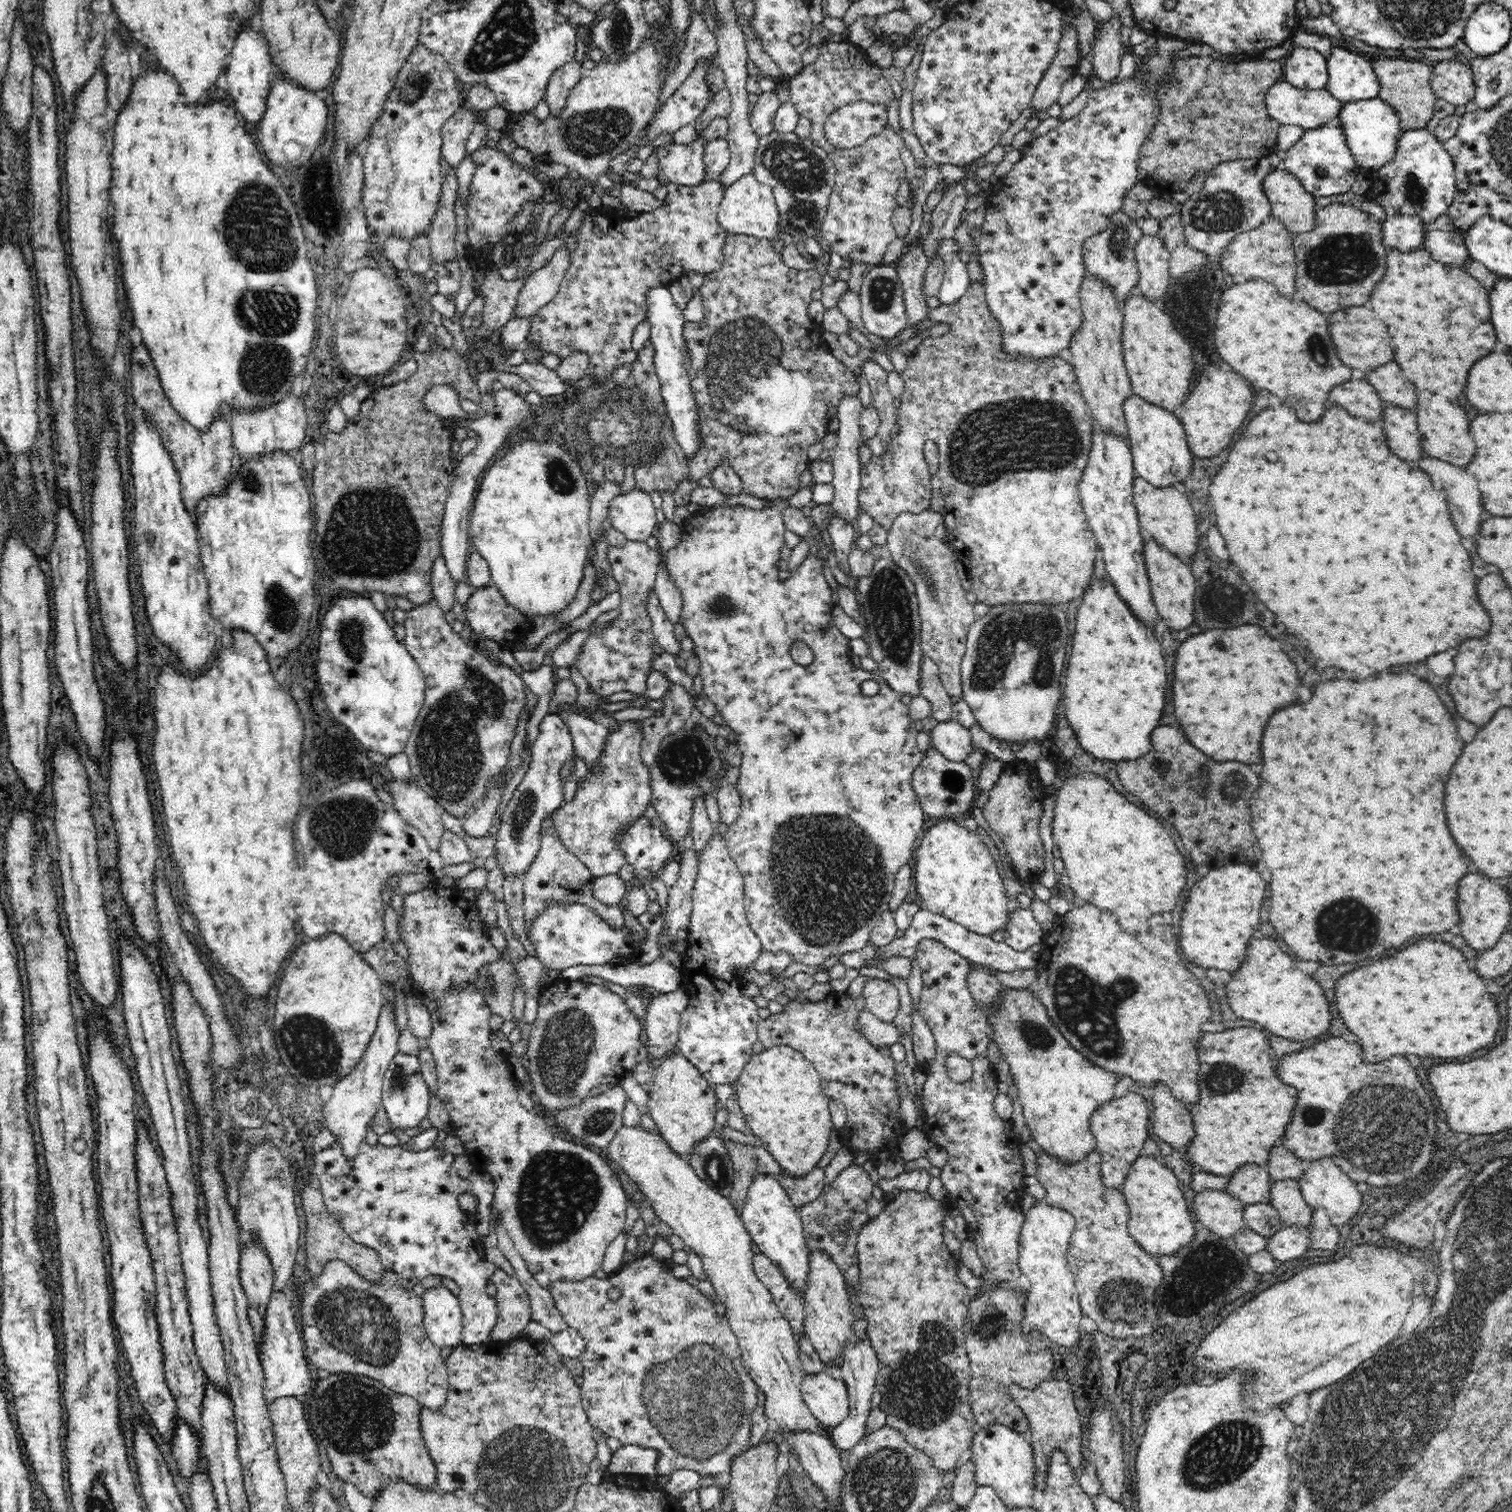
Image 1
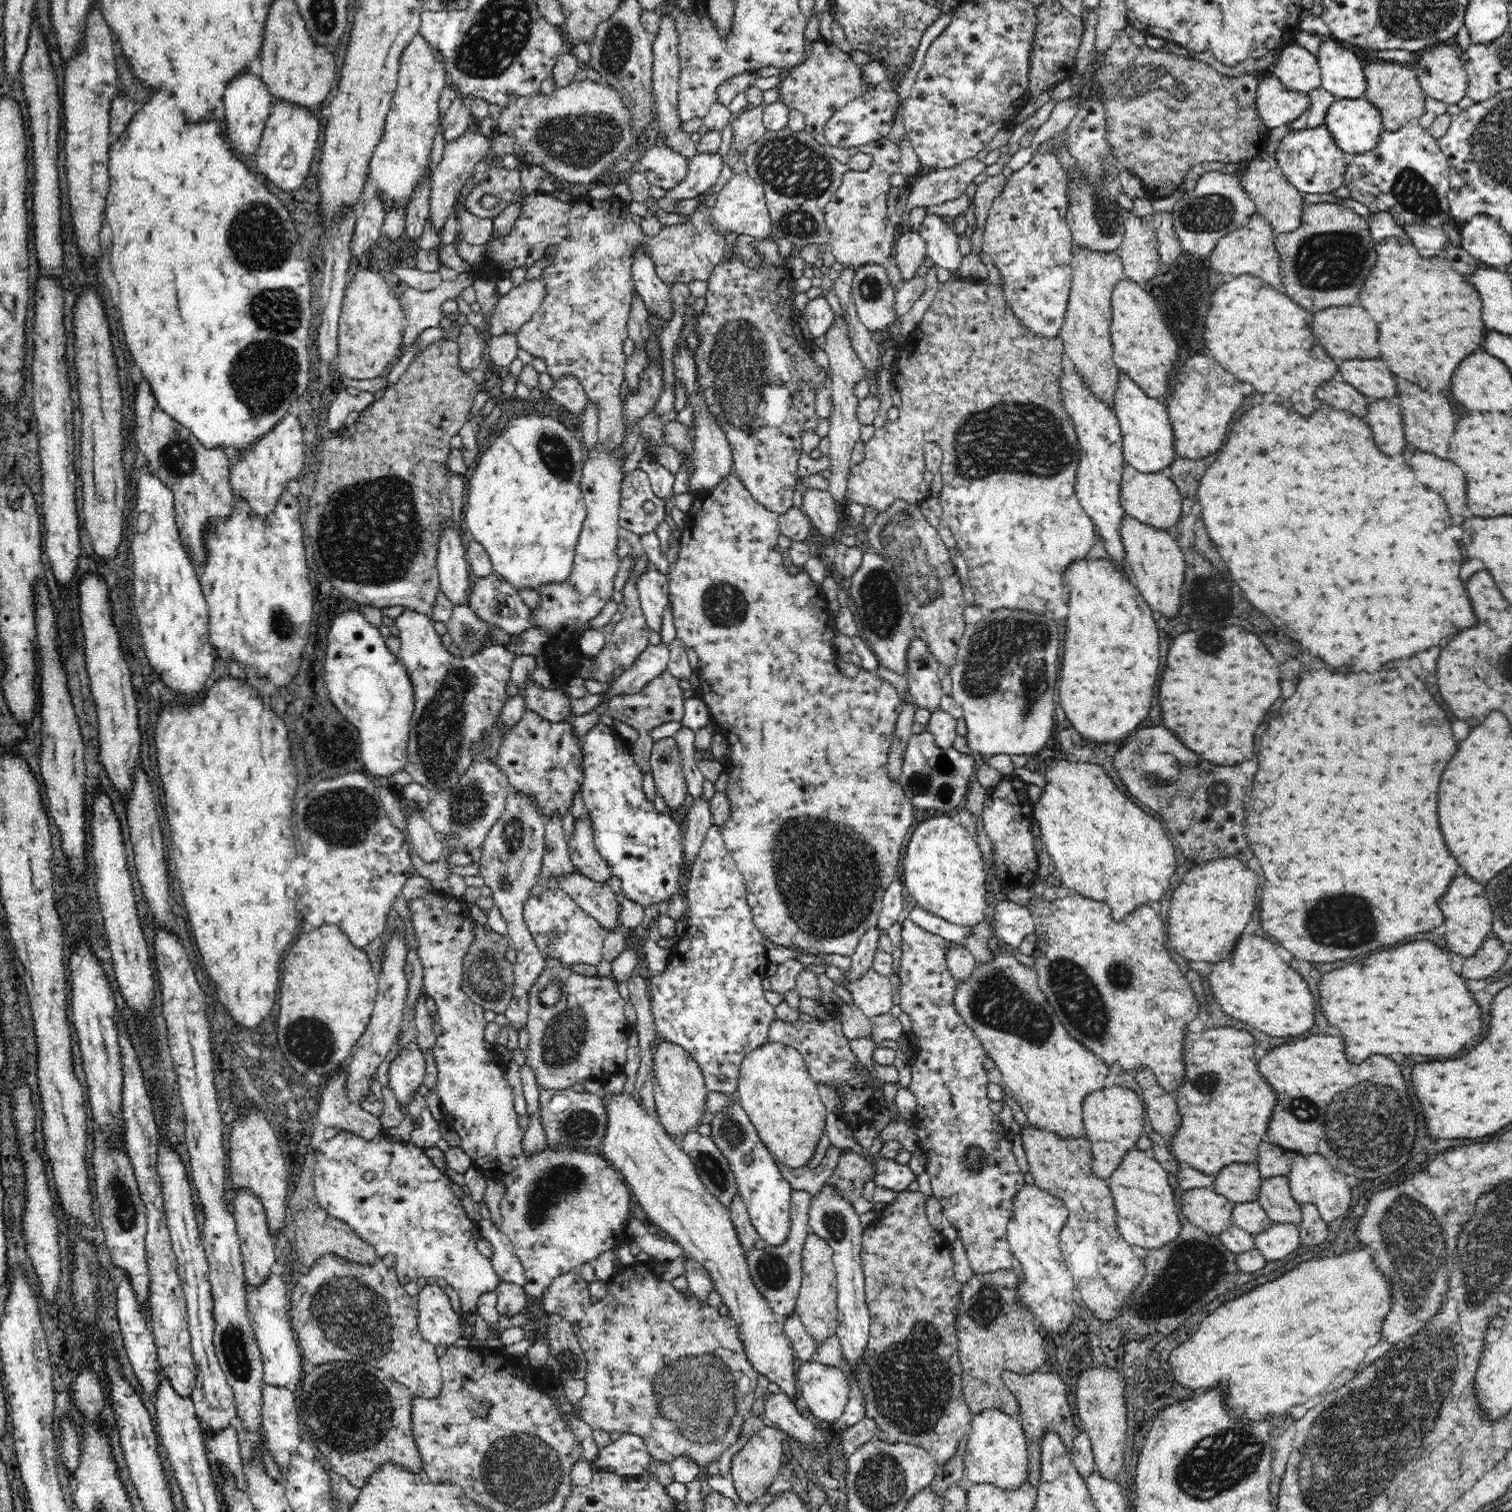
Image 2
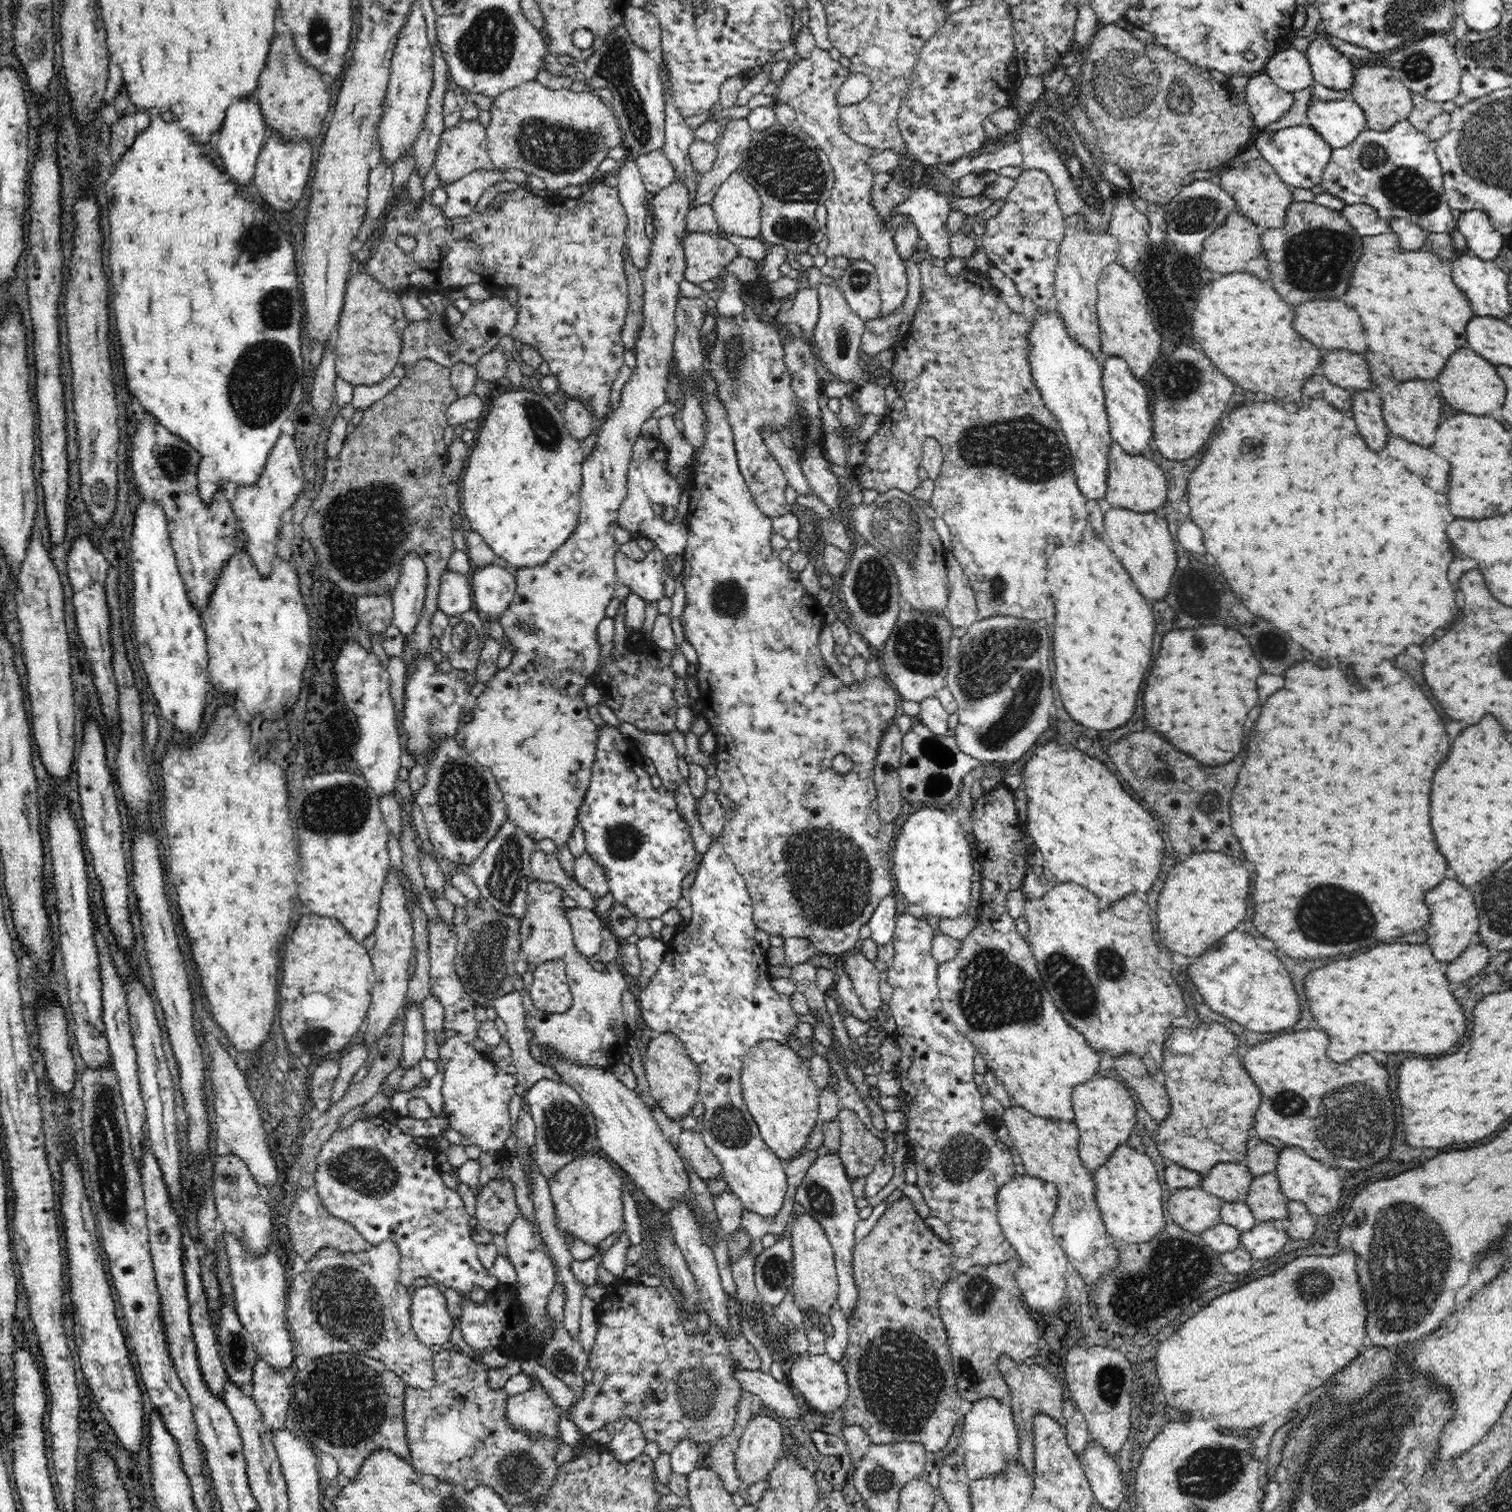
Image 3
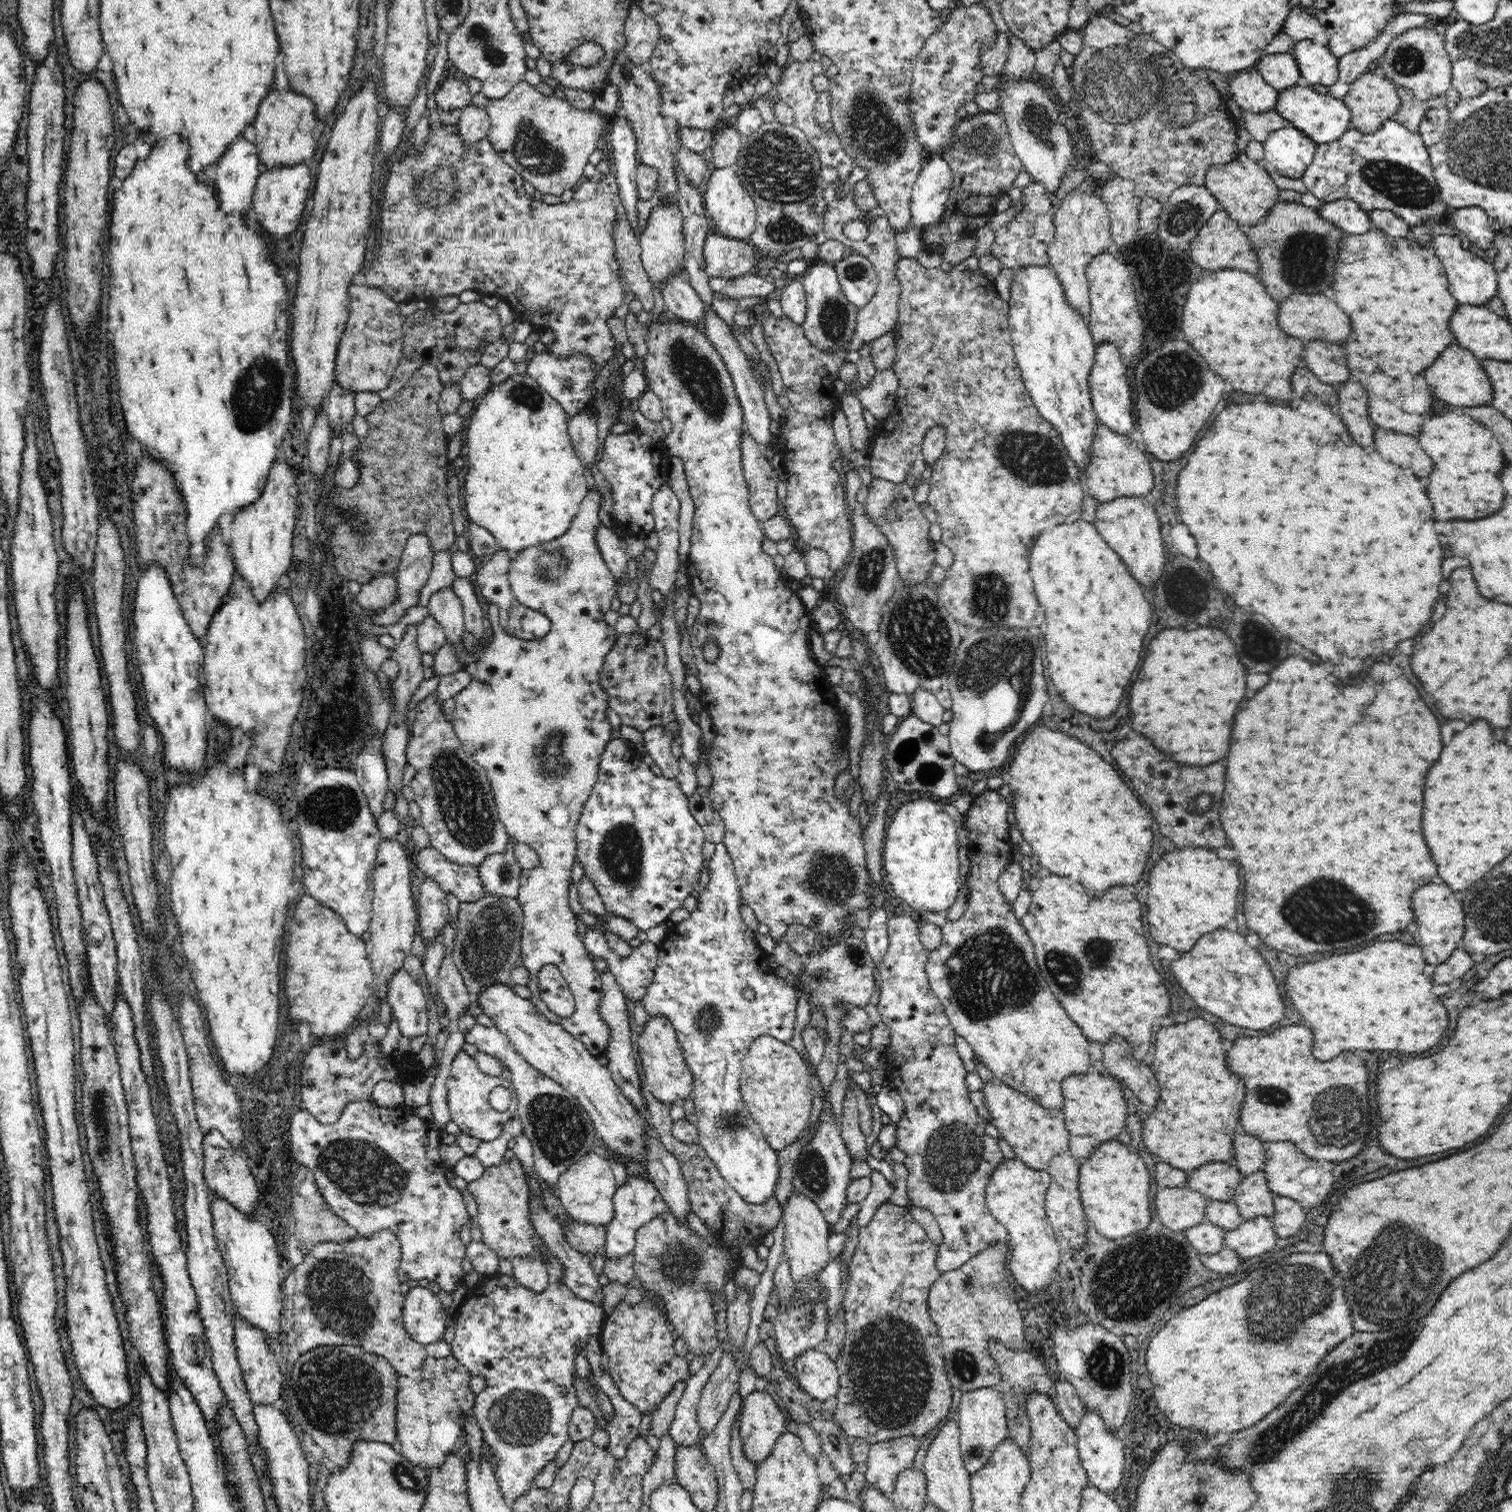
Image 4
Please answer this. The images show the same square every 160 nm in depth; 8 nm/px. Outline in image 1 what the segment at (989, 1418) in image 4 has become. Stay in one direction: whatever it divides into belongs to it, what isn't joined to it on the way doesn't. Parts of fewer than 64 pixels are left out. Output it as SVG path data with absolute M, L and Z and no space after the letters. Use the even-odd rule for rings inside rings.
M988 1423L973 1437L971 1450L975 1479L979 1486L991 1486L1008 1507L1033 1505L1034 1455L1027 1435L1002 1423Z

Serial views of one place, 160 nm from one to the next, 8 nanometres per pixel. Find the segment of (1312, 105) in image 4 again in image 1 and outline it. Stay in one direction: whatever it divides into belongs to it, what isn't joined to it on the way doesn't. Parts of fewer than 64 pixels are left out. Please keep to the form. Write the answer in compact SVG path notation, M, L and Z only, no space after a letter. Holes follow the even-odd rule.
M1376 97L1358 102L1346 102L1338 112L1339 126L1346 135L1346 145L1356 164L1362 171L1376 171L1394 158L1398 148L1398 136L1404 130L1398 125L1398 113L1390 108L1388 102Z

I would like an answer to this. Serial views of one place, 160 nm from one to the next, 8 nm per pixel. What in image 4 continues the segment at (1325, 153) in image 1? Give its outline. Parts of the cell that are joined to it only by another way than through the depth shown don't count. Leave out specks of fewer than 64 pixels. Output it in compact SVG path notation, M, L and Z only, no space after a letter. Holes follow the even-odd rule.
M1286 127L1271 132L1263 142L1264 163L1286 178L1302 178L1314 160L1317 144L1302 131Z

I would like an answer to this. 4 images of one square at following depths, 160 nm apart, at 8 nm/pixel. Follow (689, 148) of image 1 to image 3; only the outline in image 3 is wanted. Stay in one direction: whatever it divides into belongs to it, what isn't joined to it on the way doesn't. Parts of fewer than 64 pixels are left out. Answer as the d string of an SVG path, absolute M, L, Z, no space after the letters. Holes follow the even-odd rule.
M653 150L632 158L641 172L642 182L649 195L657 193L676 181L674 165L662 150Z

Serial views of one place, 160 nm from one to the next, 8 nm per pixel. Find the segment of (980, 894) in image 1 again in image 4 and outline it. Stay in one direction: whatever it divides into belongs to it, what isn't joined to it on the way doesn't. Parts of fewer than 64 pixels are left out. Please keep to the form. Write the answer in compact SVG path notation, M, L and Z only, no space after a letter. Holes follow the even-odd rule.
M912 800L900 806L887 826L884 838L885 880L892 892L919 912L947 911L961 888L958 861L958 828L943 805L930 800Z

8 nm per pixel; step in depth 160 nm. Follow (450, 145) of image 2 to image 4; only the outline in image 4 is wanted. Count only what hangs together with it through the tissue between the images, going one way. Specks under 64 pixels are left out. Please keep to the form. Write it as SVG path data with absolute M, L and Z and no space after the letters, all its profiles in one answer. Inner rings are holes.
M473 103L462 108L459 118L458 132L463 146L468 148L486 137L490 128L490 119L485 109L476 107Z

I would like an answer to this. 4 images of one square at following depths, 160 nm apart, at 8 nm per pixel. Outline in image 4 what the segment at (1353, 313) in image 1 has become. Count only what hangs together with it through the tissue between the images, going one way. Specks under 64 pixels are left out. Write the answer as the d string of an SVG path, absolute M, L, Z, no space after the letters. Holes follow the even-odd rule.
M1292 294L1286 302L1280 304L1280 314L1278 314L1278 324L1280 328L1299 340L1328 340L1336 344L1344 344L1350 338L1350 318L1336 308L1334 312L1328 310L1328 300L1324 294ZM1326 310L1326 312L1324 312Z

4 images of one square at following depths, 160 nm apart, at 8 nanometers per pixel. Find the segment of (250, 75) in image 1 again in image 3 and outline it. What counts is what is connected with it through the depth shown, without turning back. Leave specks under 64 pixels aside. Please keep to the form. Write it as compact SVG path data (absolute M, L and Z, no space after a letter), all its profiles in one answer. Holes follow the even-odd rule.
M254 94L248 97L242 97L242 102L238 102L238 106L232 104L226 113L225 121L222 123L222 130L217 134L216 151L213 154L220 154L224 170L228 170L228 177L234 182L238 182L240 186L250 184L254 178L257 160L261 150L267 143L271 130L267 128L266 121L262 118L262 111L258 108L258 104Z

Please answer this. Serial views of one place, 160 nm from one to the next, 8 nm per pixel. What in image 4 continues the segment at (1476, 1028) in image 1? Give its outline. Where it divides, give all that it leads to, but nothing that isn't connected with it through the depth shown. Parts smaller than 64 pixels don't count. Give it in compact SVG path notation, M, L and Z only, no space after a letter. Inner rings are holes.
M1376 942L1354 954L1330 956L1292 968L1286 978L1286 990L1288 998L1304 1018L1304 1024L1314 1032L1312 1054L1326 1062L1344 1050L1426 1052L1438 1046L1448 1032L1448 1012L1440 998L1432 994L1434 982L1424 968L1426 962L1422 958L1422 948L1402 942Z

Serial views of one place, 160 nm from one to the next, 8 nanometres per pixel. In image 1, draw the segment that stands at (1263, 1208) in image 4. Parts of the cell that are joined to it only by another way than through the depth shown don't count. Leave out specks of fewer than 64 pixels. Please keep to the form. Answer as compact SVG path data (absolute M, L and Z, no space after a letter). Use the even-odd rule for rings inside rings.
M1287 1179L1274 1182L1270 1197L1269 1203L1278 1210L1279 1217L1286 1226L1310 1228L1314 1208L1304 1201L1298 1181Z

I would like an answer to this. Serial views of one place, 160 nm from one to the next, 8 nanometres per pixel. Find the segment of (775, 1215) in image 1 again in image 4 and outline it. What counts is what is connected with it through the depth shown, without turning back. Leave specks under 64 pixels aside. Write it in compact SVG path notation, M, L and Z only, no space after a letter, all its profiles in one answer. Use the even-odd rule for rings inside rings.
M718 843L714 846L714 854L706 862L706 866L709 869L710 880L708 880L708 885L702 892L695 893L696 900L698 902L696 909L689 914L686 920L682 920L676 924L670 930L670 934L664 938L658 947L658 958L655 967L654 978L646 994L638 1001L644 1006L646 1012L649 1016L661 1015L667 1018L671 1025L675 1028L677 1034L677 1040L680 1043L682 1054L685 1056L686 1064L690 1067L690 1072L692 1077L694 1077L694 1088L691 1091L692 1101L694 1101L694 1114L698 1117L695 1122L696 1128L698 1129L698 1143L702 1148L708 1153L708 1156L714 1162L714 1165L718 1167L718 1171L721 1176L732 1186L732 1189L745 1200L746 1203L753 1203L758 1205L759 1203L766 1203L772 1195L775 1194L775 1186L779 1180L779 1160L778 1153L765 1139L763 1132L761 1131L760 1125L749 1119L748 1112L746 1108L746 1103L743 1099L743 1094L741 1093L740 1086L740 1076L741 1076L741 1061L745 1057L750 1044L754 1042L755 1038L762 1036L762 1034L768 1034L786 1044L789 1044L794 1036L794 1022L796 1022L796 1002L798 1000L797 989L794 982L790 980L785 980L777 977L770 967L769 957L770 955L766 953L756 941L754 933L748 928L744 923L742 916L740 915L740 906L742 906L742 895L740 895L740 885L735 875L735 870L731 856L729 855L728 849L725 844Z

